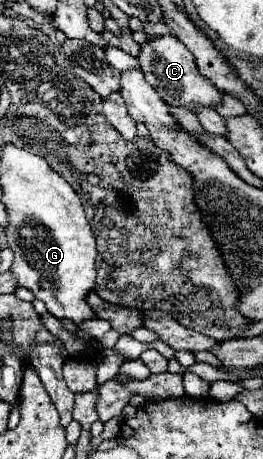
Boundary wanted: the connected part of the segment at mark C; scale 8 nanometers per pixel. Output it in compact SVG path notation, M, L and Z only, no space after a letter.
M173 34L153 36L145 44L141 44L141 52L137 56L141 70L145 74L145 80L157 90L157 94L173 106L185 106L193 110L193 104L201 106L215 106L221 102L221 92L207 82L207 78L199 76L193 54L187 50L187 46Z

